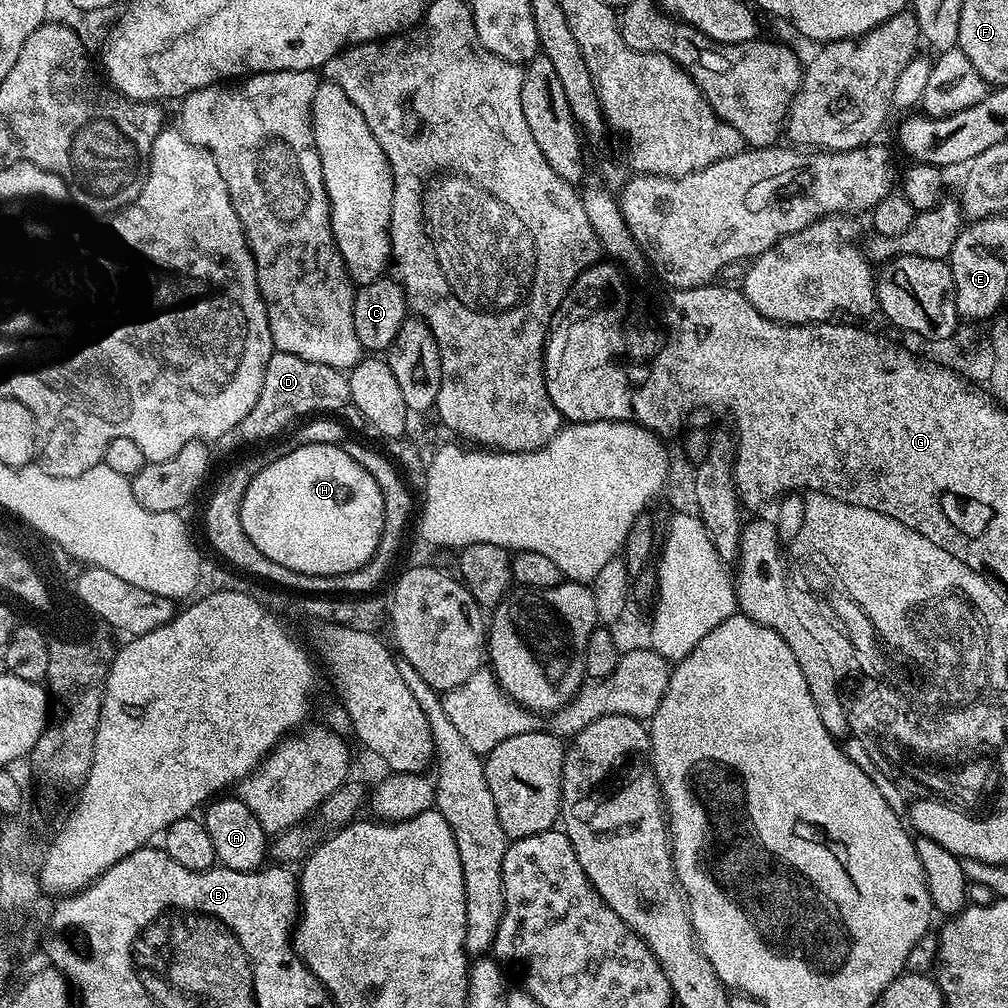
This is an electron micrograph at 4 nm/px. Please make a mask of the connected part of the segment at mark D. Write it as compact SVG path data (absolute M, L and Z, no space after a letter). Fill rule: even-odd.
M273 351L266 366L258 402L254 402L250 414L242 418L238 436L244 440L268 442L279 437L283 433L280 431L291 420L299 421L301 418L312 418L317 414L340 414L336 412L349 411L351 402L348 377L341 369L322 366L318 362L306 362L306 358L298 358L294 354Z

